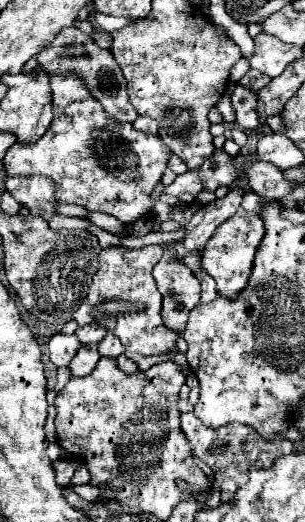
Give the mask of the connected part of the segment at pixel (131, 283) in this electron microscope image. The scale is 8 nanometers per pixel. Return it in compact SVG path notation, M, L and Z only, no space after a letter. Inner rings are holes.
M148 245L140 249L102 249L98 254L98 271L94 273L88 297L74 313L78 327L90 323L106 327L106 331L114 333L122 341L126 353L140 353L142 357L176 351L176 339L180 337L180 333L168 329L162 323L162 295L158 293L156 281L152 277L152 269L160 261L162 253L164 249L158 245Z

